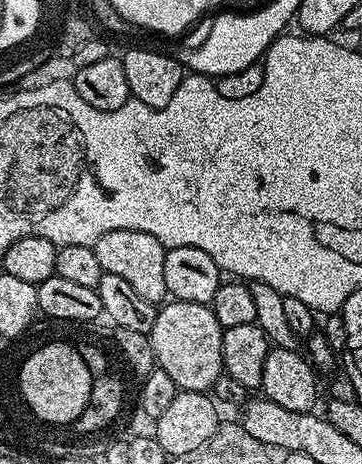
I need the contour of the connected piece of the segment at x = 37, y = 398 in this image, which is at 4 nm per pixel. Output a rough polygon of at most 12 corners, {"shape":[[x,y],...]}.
{"shape":[[78,346],[48,347],[24,367],[29,405],[62,425],[81,417],[92,378]]}

